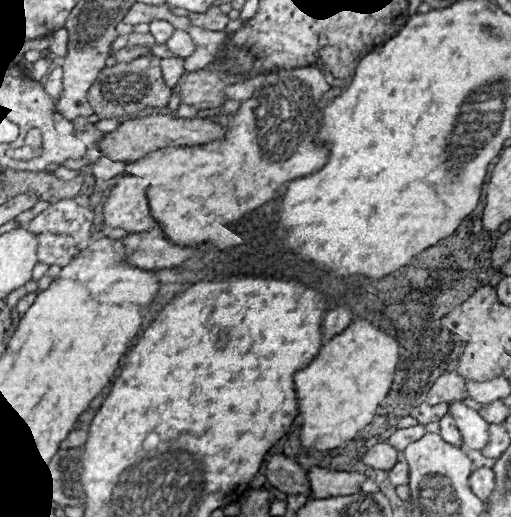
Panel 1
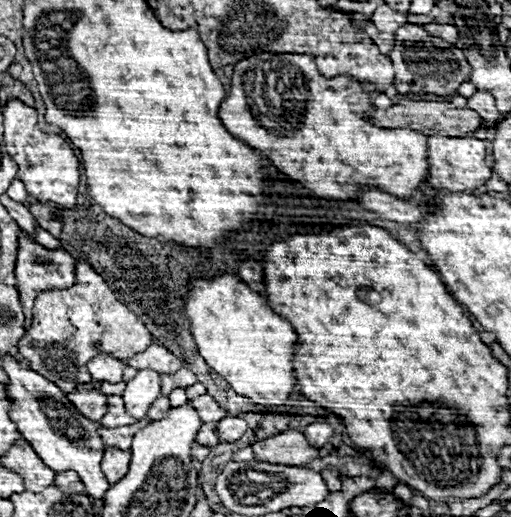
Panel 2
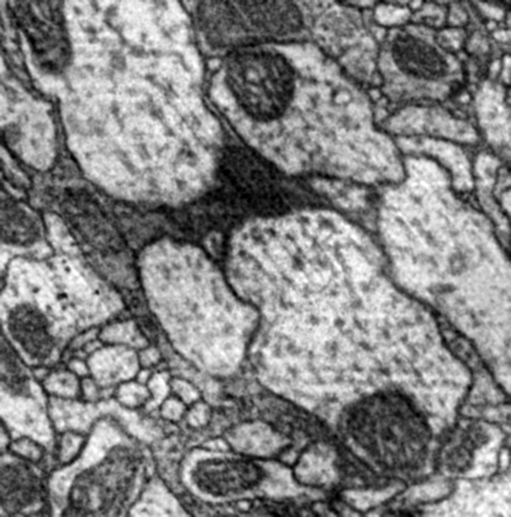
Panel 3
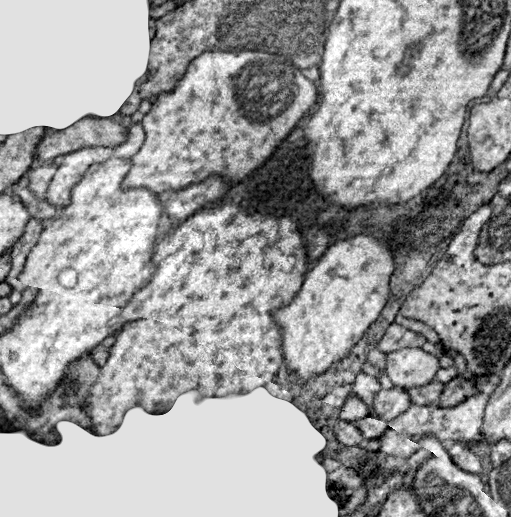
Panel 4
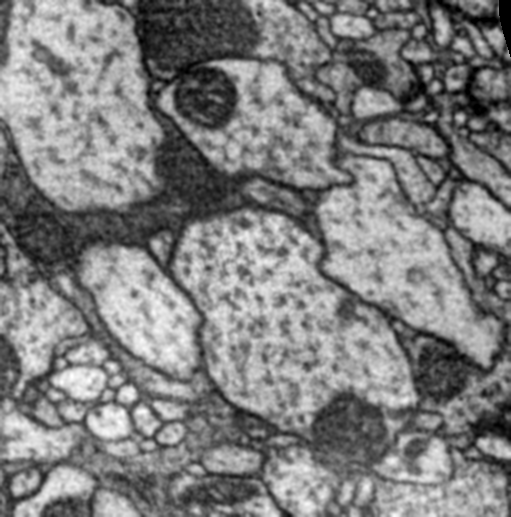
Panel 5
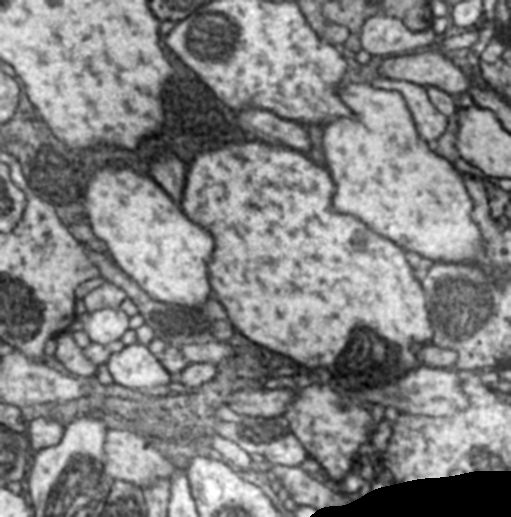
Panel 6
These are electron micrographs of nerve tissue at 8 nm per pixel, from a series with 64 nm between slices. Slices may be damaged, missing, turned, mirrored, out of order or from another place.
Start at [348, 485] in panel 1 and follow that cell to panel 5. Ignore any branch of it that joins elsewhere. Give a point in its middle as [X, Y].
[235, 460]

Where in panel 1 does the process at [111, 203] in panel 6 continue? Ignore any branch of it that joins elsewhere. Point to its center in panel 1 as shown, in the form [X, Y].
[338, 394]

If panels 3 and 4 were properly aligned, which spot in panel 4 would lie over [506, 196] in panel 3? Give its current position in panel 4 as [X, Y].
[17, 211]

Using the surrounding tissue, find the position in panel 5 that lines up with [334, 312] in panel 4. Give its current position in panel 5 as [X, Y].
[153, 325]

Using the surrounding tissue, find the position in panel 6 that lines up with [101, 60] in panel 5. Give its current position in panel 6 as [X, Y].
[112, 4]

